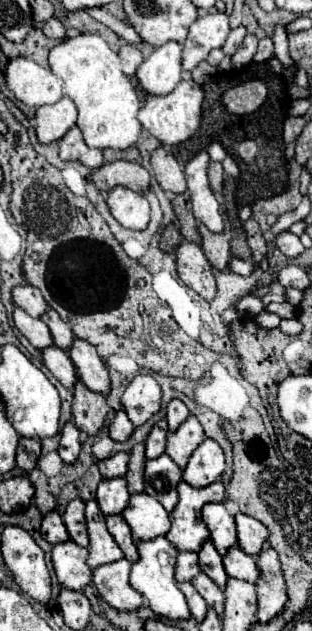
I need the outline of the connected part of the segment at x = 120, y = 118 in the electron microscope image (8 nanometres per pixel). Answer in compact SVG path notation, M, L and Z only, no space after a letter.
M79 34L59 42L49 52L49 68L65 82L63 94L69 96L79 110L77 126L89 148L125 150L137 142L141 132L137 120L139 96L131 80L121 72L119 56L101 36Z

